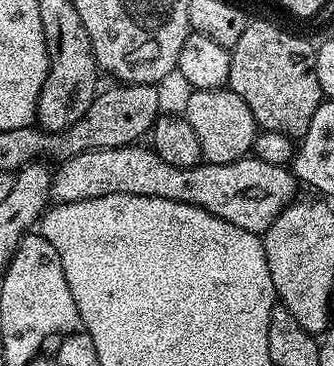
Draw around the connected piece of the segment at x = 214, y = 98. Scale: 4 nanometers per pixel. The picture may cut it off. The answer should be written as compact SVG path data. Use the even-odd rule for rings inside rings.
M229 88L194 90L191 95L186 102L184 116L200 139L203 159L212 164L232 164L247 157L254 149L260 129L258 121L252 116L252 108L248 108L248 104L244 104L244 100L240 100L240 96Z

